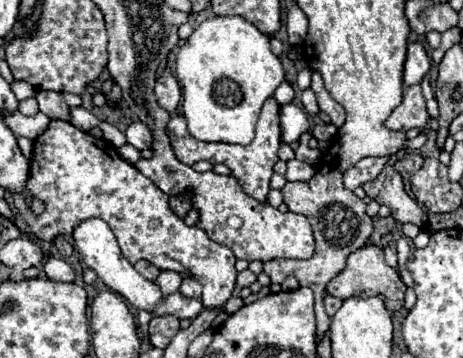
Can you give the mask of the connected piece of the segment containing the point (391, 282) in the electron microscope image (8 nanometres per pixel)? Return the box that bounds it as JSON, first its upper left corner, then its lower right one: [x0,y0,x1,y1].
[326,246,406,312]

